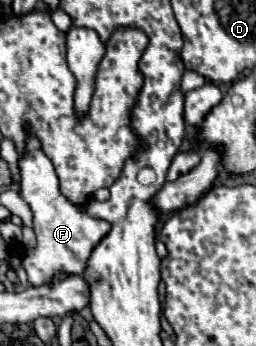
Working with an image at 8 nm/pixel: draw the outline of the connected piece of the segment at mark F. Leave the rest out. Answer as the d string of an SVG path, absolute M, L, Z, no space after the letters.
M26 124L28 128L28 138L24 140L24 146L26 146L26 152L20 156L18 160L18 168L20 168L20 194L22 198L28 202L30 210L32 210L32 216L34 216L34 232L36 232L36 248L26 252L24 258L22 258L22 266L28 274L28 282L32 286L42 286L46 284L54 274L58 272L66 272L66 274L82 274L84 268L86 268L86 262L88 262L88 256L90 252L94 250L94 246L98 244L100 238L104 238L110 230L110 224L104 222L104 220L94 220L90 218L86 212L80 212L72 202L68 202L62 194L60 194L60 188L58 188L58 176L54 172L54 166L52 162L48 160L48 156L42 152L42 144L40 140L32 134L30 126Z

